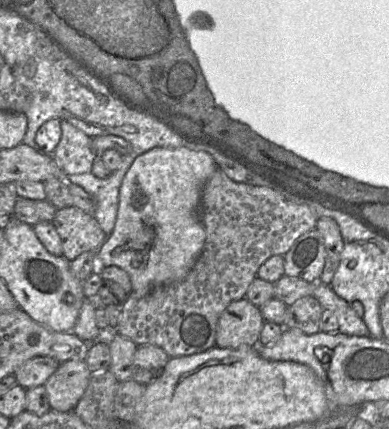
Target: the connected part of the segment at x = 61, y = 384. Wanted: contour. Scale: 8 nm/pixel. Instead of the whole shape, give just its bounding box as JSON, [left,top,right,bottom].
[44,360,91,412]

